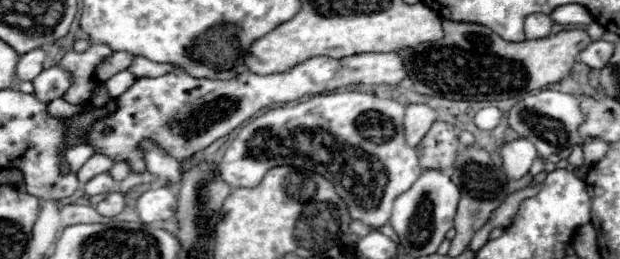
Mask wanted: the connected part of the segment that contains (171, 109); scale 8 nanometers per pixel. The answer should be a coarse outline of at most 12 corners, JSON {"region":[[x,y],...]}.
{"region":[[398,53],[284,73],[136,79],[88,145],[144,173],[146,139],[182,163],[266,107],[396,85]]}

